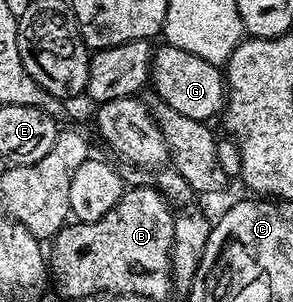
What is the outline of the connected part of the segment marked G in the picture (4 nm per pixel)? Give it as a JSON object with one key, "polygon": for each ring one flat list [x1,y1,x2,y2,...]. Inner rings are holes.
{"polygon":[[164,43,160,47,152,56,150,81,154,93,172,109,194,120,207,122,212,120,214,115,219,116,227,104,227,84,223,70,217,64,203,61,177,46]]}

